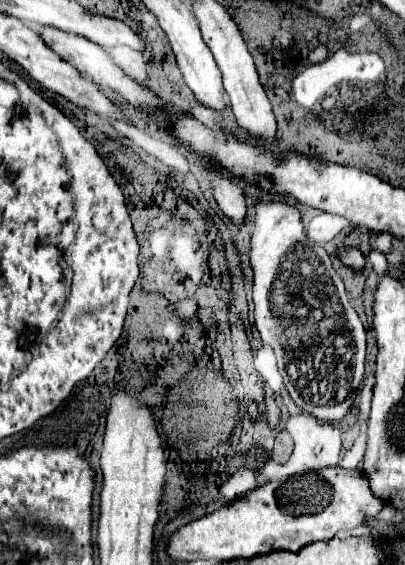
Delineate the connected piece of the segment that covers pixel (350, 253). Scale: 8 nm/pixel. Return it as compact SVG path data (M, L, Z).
M339 247L337 257L345 267L349 267L357 273L361 273L365 269L365 255L357 247Z

